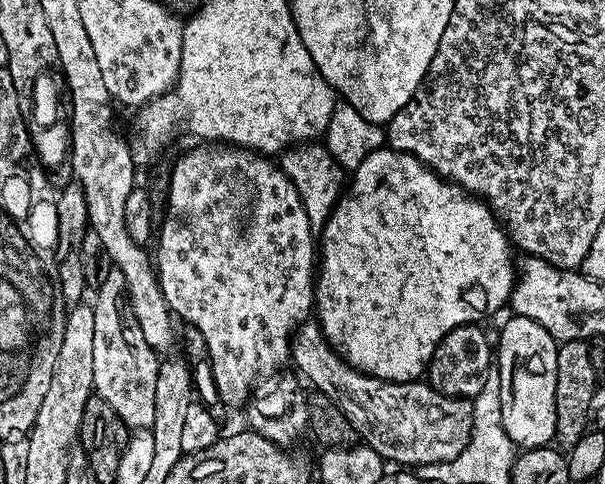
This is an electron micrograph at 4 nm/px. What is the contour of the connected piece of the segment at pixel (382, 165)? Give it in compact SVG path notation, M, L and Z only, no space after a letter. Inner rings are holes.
M372 151L356 166L353 175L356 176L353 177L352 184L347 184L339 203L329 213L318 239L318 270L314 275L314 315L328 342L344 356L350 366L373 375L375 379L388 379L392 383L411 383L427 372L434 349L440 344L442 337L446 337L446 333L459 327L479 324L484 321L480 319L494 314L503 303L505 306L511 300L512 288L516 286L518 274L517 268L512 268L513 248L505 228L500 226L483 199L467 194L464 188L456 183L441 179L423 161L415 159L407 151Z

